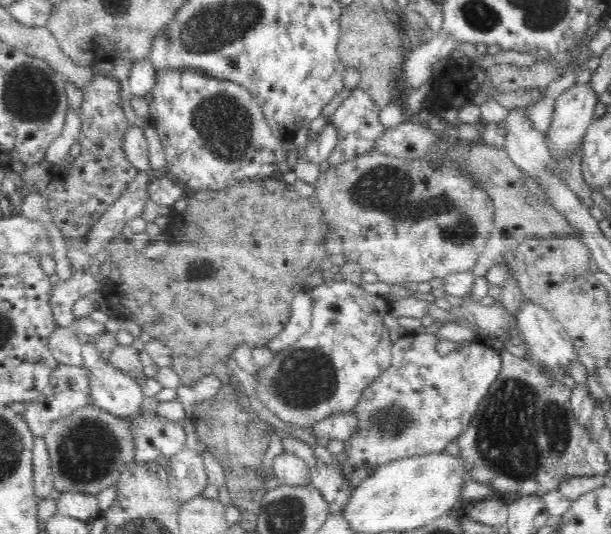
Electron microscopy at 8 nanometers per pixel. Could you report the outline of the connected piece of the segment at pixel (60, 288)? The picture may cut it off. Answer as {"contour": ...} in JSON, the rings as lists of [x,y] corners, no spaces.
{"contour":[[[88,270],[74,271],[70,279],[60,280],[52,286],[50,292],[50,311],[55,323],[59,326],[72,326],[74,322],[74,303],[82,296],[102,290],[104,283],[100,283]]]}

